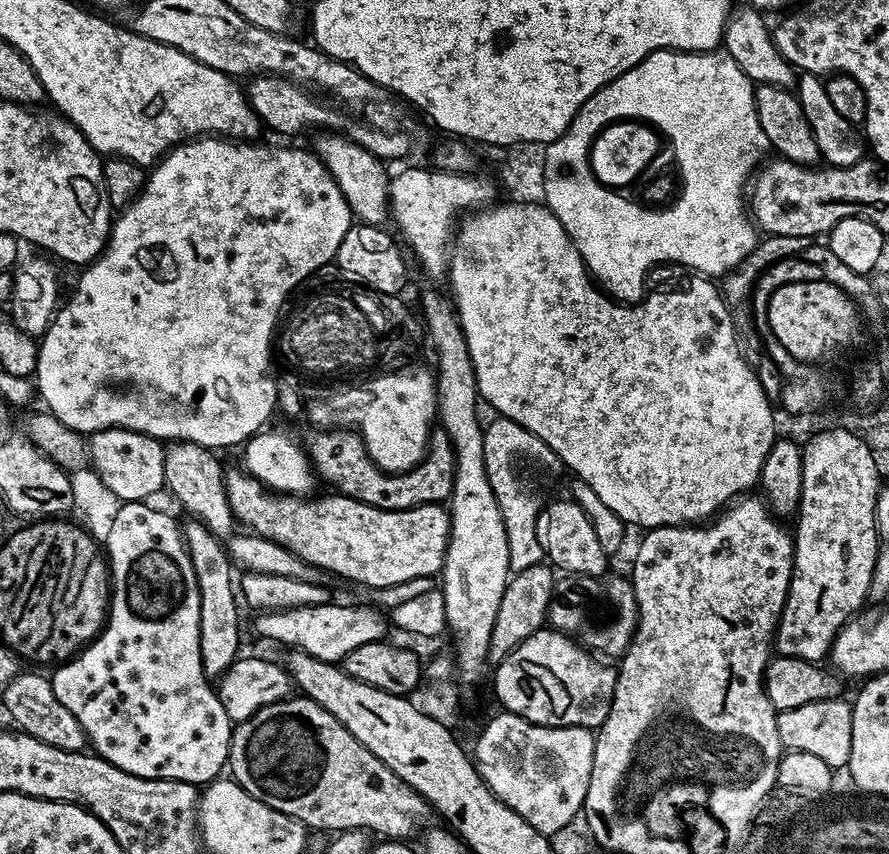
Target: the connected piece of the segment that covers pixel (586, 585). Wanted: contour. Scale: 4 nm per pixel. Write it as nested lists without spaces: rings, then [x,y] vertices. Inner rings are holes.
[[[565,575],[556,585],[556,594],[548,608],[547,623],[601,657],[620,658],[627,652],[628,645],[636,635],[640,615],[631,579],[624,577],[623,580],[620,576],[612,575]]]

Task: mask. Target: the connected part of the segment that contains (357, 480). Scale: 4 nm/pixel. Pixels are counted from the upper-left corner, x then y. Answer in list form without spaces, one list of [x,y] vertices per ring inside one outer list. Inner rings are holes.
[[[316,430],[306,440],[308,459],[321,481],[333,484],[341,496],[366,502],[375,508],[386,511],[417,508],[419,504],[444,504],[452,495],[456,478],[456,451],[442,430],[432,433],[428,446],[428,455],[423,463],[411,472],[393,474],[382,469],[368,457],[364,442],[351,430]]]

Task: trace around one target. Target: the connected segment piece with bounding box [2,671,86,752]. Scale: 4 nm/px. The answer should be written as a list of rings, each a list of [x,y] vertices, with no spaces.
[[[21,671],[9,684],[3,685],[4,708],[12,715],[15,727],[21,733],[31,734],[38,742],[58,746],[58,750],[82,752],[86,748],[86,737],[78,718],[58,702],[52,689],[51,679],[47,675],[39,676],[36,672]]]

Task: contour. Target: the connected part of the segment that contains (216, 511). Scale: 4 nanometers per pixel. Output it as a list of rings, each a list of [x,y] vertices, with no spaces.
[[[172,442],[165,447],[164,450],[164,488],[172,491],[172,496],[188,511],[187,515],[191,519],[198,520],[205,524],[207,528],[219,538],[228,538],[233,535],[234,517],[232,507],[230,506],[230,498],[226,494],[226,482],[224,474],[225,465],[220,465],[220,460],[215,451],[210,448],[203,448],[197,444],[185,444],[183,442]]]

